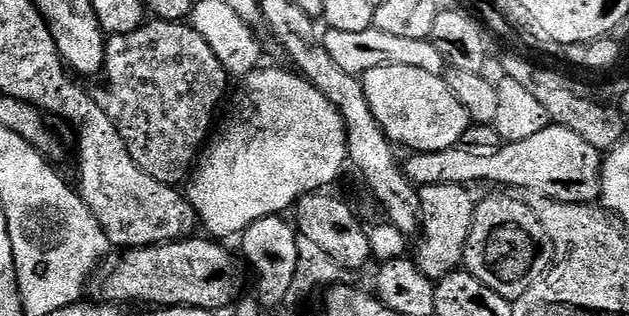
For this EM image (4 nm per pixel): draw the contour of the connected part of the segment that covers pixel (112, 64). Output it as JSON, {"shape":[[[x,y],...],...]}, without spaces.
{"shape":[[[147,21],[138,30],[107,37],[105,78],[110,90],[97,95],[97,104],[112,120],[116,132],[120,132],[134,163],[148,172],[148,176],[160,180],[160,184],[181,187],[189,179],[212,133],[214,113],[222,97],[223,102],[227,97],[228,75],[224,64],[216,60],[216,52],[208,48],[208,40],[186,22]]]}

